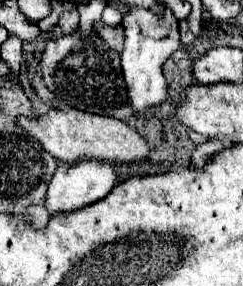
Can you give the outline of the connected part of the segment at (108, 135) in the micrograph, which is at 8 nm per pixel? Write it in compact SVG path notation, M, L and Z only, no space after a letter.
M54 108L36 118L18 116L16 124L24 128L30 136L34 136L56 160L62 160L66 164L80 162L84 158L100 158L102 162L110 164L128 164L144 160L148 154L148 144L130 124L108 116L82 112L76 108Z

